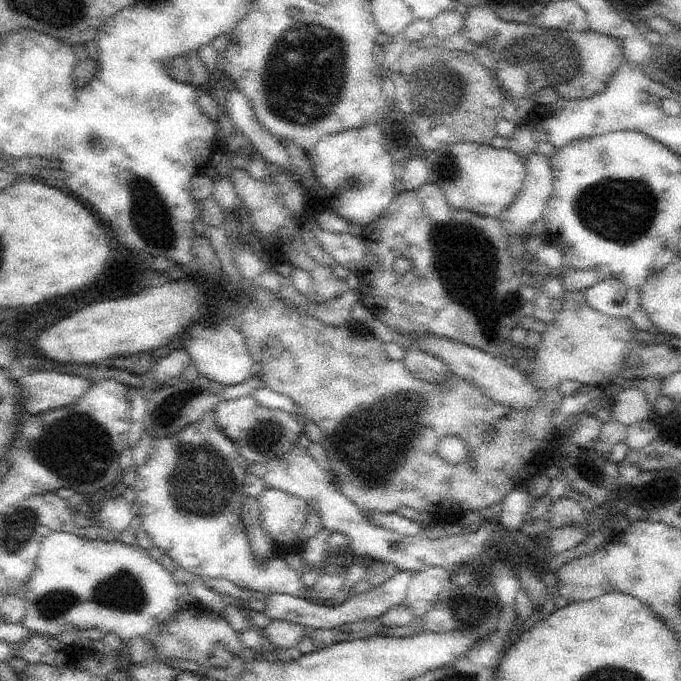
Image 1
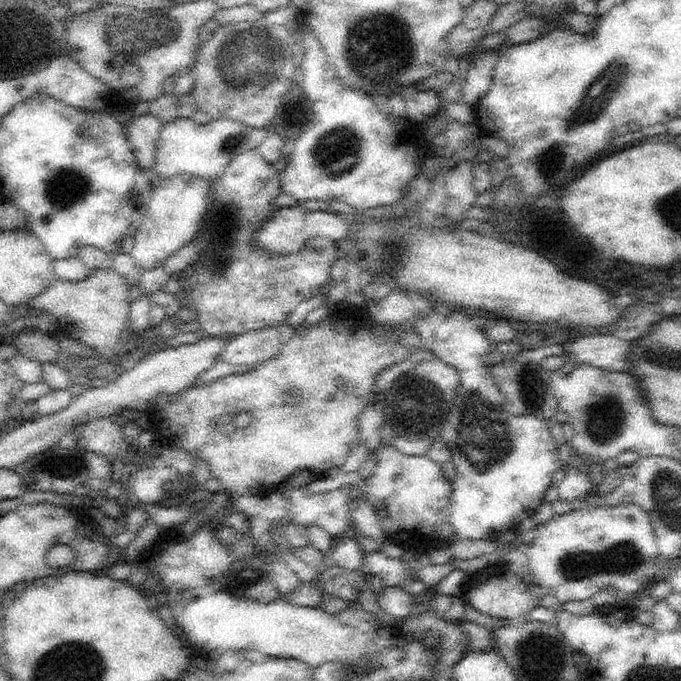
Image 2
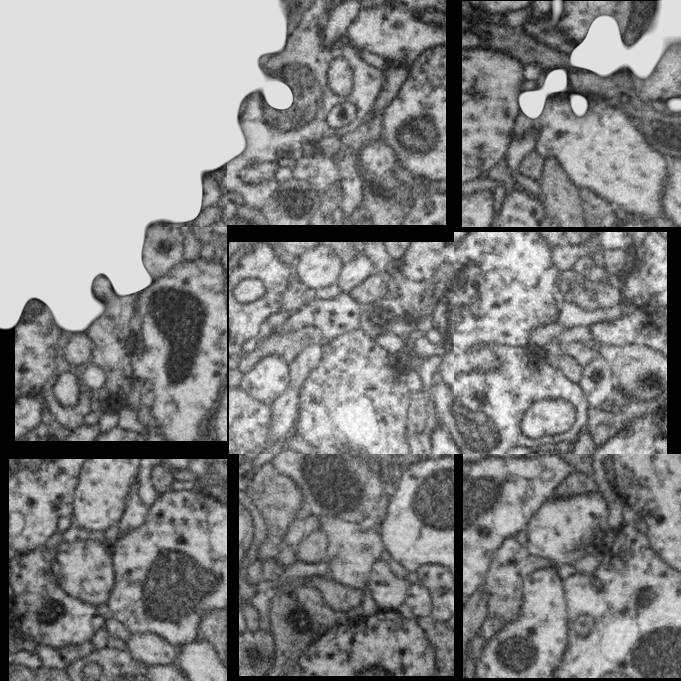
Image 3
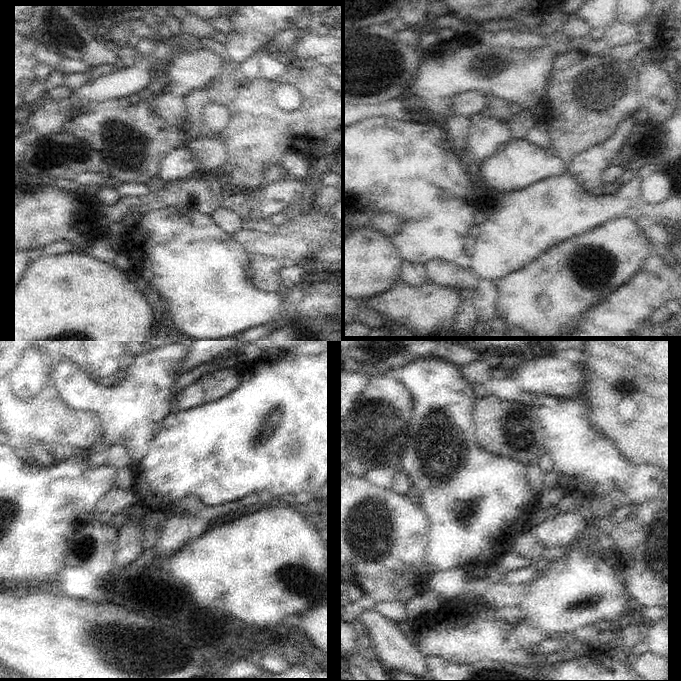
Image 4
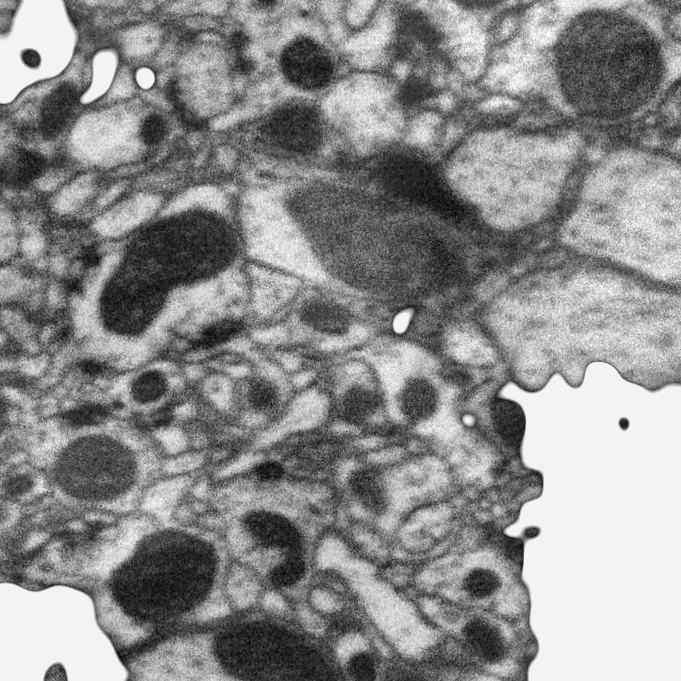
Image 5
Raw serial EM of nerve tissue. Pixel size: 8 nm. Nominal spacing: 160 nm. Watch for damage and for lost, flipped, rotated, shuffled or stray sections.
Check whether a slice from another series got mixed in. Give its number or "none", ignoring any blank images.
3

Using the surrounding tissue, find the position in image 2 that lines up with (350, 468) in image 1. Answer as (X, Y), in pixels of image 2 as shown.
(340, 438)

